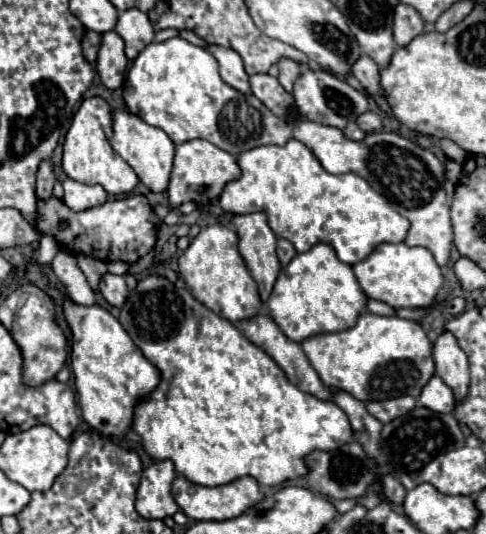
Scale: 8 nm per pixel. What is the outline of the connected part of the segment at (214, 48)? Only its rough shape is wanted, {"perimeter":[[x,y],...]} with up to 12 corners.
{"perimeter":[[210,45],[220,77],[240,93],[248,93],[248,73],[234,49]]}

